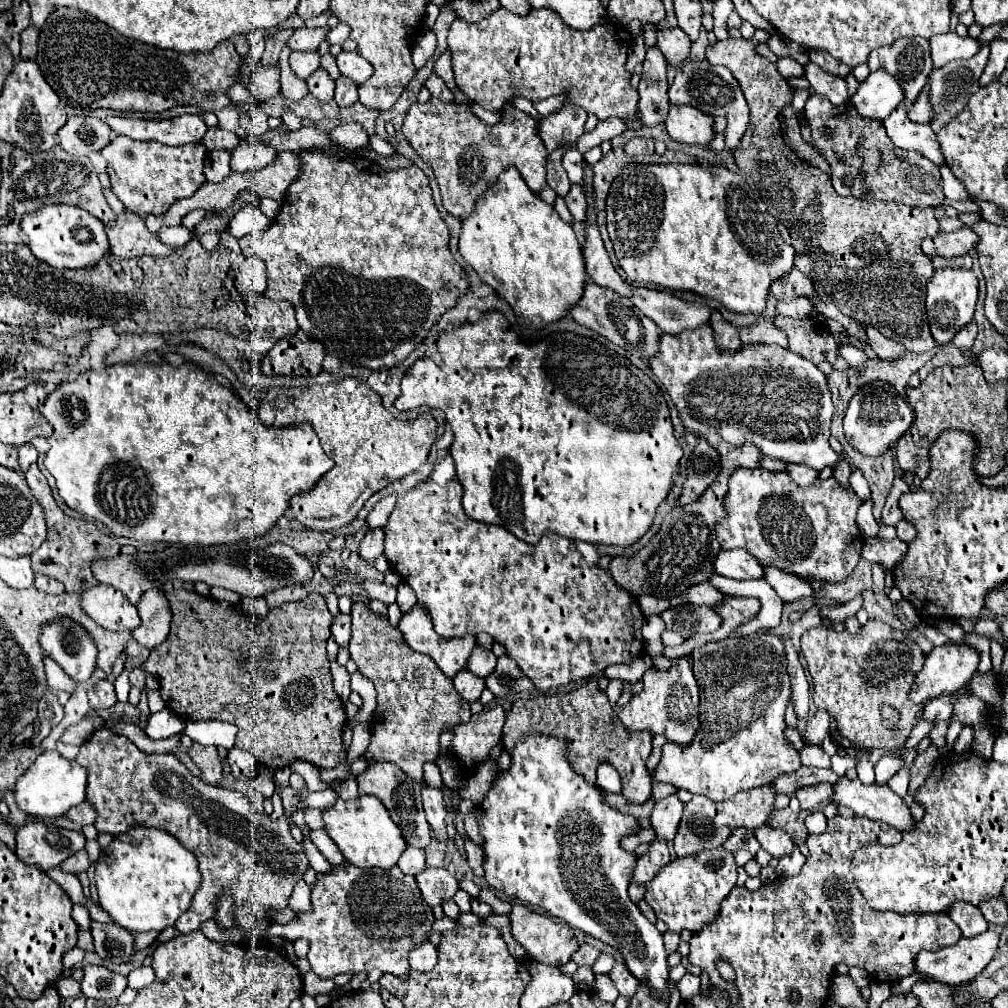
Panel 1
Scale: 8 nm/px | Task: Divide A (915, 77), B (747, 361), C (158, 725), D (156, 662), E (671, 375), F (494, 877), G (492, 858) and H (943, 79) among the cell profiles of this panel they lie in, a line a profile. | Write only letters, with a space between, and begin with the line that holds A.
A
B E
C
D
F G
H

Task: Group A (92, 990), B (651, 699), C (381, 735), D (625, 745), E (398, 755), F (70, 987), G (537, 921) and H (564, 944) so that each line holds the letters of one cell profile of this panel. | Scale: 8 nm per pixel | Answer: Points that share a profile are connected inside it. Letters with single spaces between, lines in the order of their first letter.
A
B
C E
D
F
G H

